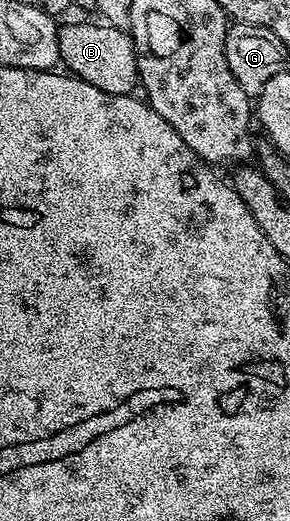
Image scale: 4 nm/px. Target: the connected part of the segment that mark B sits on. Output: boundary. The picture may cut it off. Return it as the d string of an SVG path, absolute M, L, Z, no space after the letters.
M107 23L61 24L58 30L58 54L61 64L75 77L112 95L133 94L138 80L138 60L129 32Z

